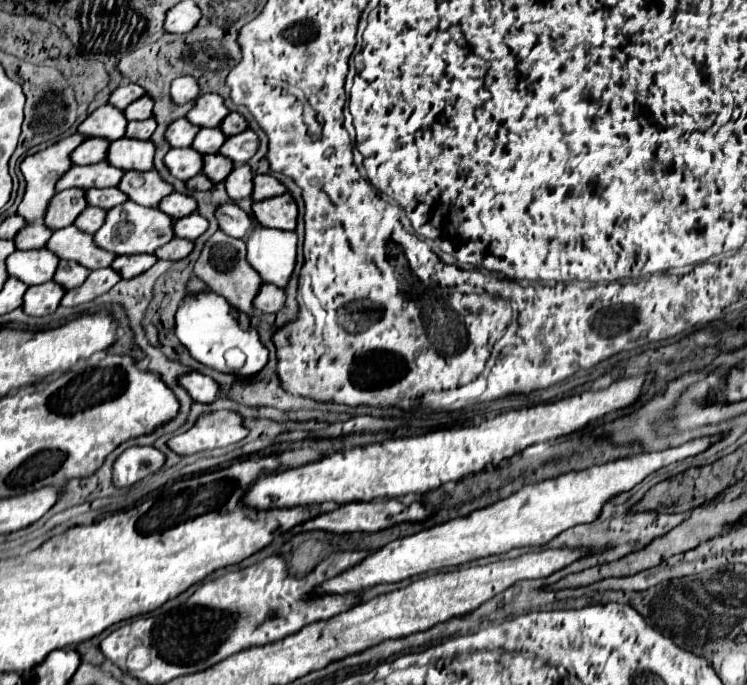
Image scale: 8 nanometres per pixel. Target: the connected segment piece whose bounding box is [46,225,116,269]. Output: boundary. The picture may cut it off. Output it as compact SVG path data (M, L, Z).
M76 225L54 231L54 235L50 237L46 249L56 253L60 259L76 261L76 263L80 263L88 269L110 267L112 261L116 259L114 253L100 249L94 243L94 237L90 233L80 231Z

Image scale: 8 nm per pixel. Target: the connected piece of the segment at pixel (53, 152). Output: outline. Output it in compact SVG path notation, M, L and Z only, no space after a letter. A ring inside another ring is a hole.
M74 133L74 135L70 135L70 137L66 137L66 139L58 141L58 143L54 143L54 145L50 145L50 147L34 153L34 155L28 155L28 157L20 163L20 171L22 171L24 179L26 179L26 193L24 193L22 203L18 205L18 215L22 215L28 223L32 223L32 221L38 219L38 217L44 217L44 211L48 209L50 199L56 195L56 181L72 167L70 153L72 153L82 141L86 141L86 135Z

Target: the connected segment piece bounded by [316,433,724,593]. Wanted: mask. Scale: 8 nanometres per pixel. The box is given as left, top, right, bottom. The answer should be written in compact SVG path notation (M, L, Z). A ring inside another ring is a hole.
M724 433L710 435L710 437L698 437L692 439L680 447L670 447L664 451L650 451L650 453L638 453L634 457L624 457L616 461L608 461L604 465L592 465L582 471L570 471L562 473L554 479L544 479L534 485L526 485L514 495L474 511L468 517L458 517L452 521L446 521L442 525L436 525L432 529L424 529L416 535L396 539L388 543L386 547L374 551L368 555L362 563L356 567L350 567L348 571L340 573L338 577L322 583L316 591L318 593L352 593L362 591L366 587L374 587L378 583L396 583L414 575L422 575L428 571L438 571L444 567L458 567L472 559L488 557L488 555L500 555L516 547L538 547L560 535L562 531L592 523L600 517L602 507L616 495L630 491L638 483L642 483L650 473L682 461L686 457L694 457L702 451L706 451L710 445L720 441Z

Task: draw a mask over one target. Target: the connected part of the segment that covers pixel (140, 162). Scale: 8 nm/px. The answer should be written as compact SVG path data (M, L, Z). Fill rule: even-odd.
M122 137L118 141L112 141L108 151L108 163L128 171L150 171L154 169L154 143L152 141L138 141Z

